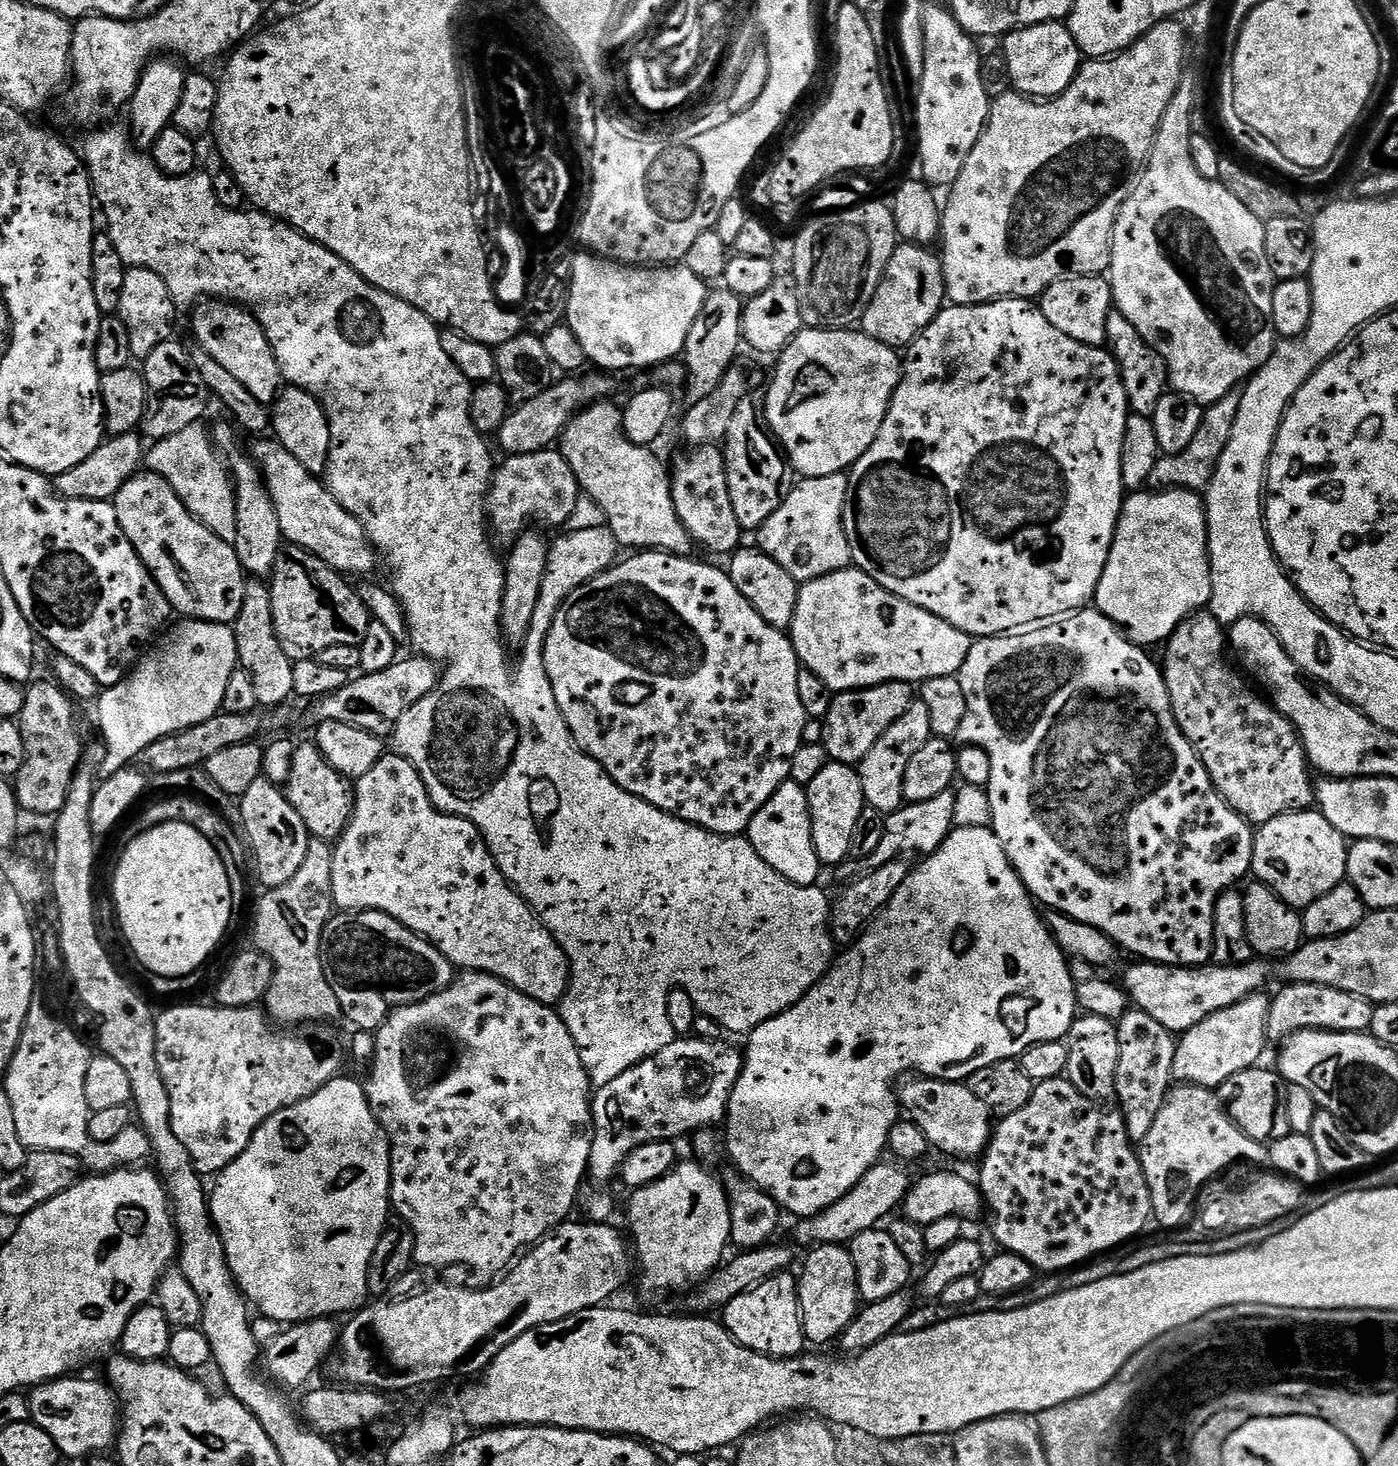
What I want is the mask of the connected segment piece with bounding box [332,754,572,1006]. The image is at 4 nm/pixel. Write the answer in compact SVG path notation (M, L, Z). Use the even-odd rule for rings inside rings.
M386 754L362 779L355 781L356 805L352 811L350 822L346 830L335 841L334 870L332 871L332 902L337 909L345 912L381 912L402 922L412 932L418 933L428 940L437 950L452 963L453 969L470 972L485 972L487 976L497 976L506 980L513 988L522 994L534 998L538 1002L549 1006L559 1005L564 995L568 993L568 983L572 977L572 965L568 963L568 956L557 942L556 936L546 930L546 926L536 917L532 906L517 894L516 889L509 884L508 879L500 873L490 850L486 846L483 834L470 821L461 816L451 816L448 812L441 812L432 804L430 794L418 774L418 770L407 758L399 754Z

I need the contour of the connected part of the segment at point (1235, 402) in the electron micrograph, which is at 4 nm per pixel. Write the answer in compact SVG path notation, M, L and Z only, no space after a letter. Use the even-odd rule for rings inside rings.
M1239 391L1226 394L1217 404L1209 404L1204 408L1202 426L1198 430L1196 440L1173 456L1161 455L1158 466L1150 473L1147 487L1154 492L1167 492L1169 488L1186 488L1190 492L1203 493L1208 483L1214 478L1218 470L1218 462L1234 434L1234 422L1238 422L1238 410L1240 409Z

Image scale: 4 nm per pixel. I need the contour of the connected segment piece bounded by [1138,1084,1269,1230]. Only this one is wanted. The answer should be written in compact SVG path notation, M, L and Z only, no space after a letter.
M1180 1084L1173 1087L1168 1093L1162 1110L1158 1110L1158 1118L1154 1118L1154 1127L1150 1129L1150 1134L1146 1134L1146 1138L1139 1145L1142 1170L1146 1174L1146 1182L1150 1186L1152 1195L1152 1215L1155 1223L1157 1225L1160 1223L1164 1228L1180 1230L1189 1223L1202 1189L1209 1182L1215 1181L1219 1177L1216 1175L1223 1168L1228 1168L1239 1160L1260 1164L1256 1166L1269 1163L1268 1148L1247 1136L1233 1122L1225 1101L1223 1104L1216 1095L1217 1093L1211 1088L1199 1088L1193 1084Z

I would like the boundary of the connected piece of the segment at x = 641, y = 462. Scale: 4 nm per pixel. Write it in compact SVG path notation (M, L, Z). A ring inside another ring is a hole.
M597 402L575 416L558 441L583 495L602 508L606 527L620 546L628 550L659 550L674 556L688 556L694 541L682 526L672 497L669 469L648 446L637 446L624 436L621 405Z

